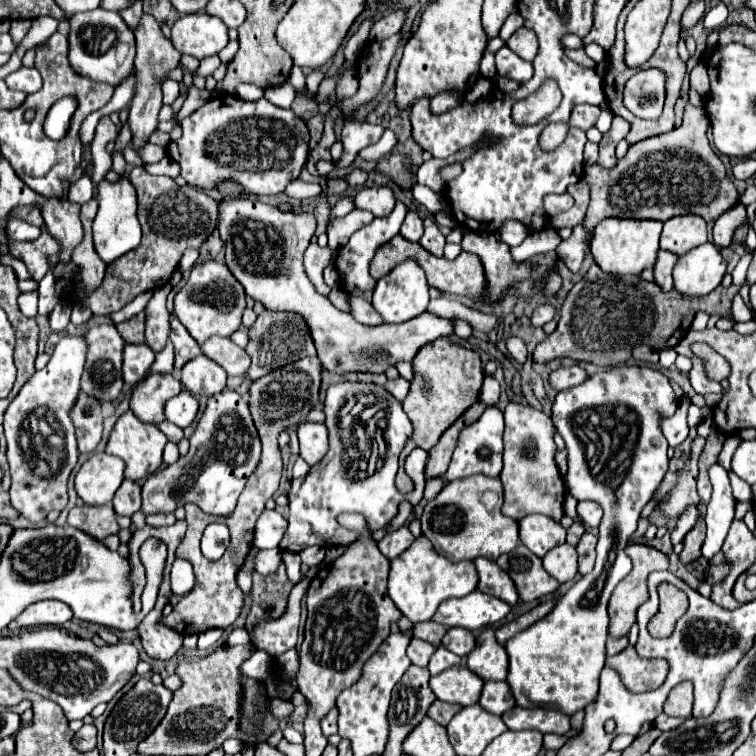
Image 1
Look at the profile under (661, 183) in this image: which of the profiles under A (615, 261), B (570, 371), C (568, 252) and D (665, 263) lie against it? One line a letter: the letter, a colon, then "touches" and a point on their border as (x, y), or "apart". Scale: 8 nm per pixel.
A: touches (628, 218)
B: apart
C: touches (586, 228)
D: apart

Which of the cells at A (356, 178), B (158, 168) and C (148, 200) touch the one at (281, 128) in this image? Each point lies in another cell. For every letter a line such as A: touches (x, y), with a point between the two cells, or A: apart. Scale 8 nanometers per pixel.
A: apart
B: touches (176, 162)
C: touches (196, 186)

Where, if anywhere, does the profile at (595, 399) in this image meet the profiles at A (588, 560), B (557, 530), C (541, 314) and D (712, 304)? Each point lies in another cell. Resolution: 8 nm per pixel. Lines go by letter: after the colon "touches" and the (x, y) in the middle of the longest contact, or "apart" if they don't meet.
A: touches (595, 557)
B: apart
C: apart
D: touches (612, 366)

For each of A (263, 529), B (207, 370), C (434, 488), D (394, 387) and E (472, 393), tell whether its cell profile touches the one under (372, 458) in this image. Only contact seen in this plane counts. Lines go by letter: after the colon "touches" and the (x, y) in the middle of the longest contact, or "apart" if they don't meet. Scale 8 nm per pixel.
A: touches (284, 533)
B: apart
C: touches (424, 488)
D: touches (391, 395)
E: touches (411, 424)

